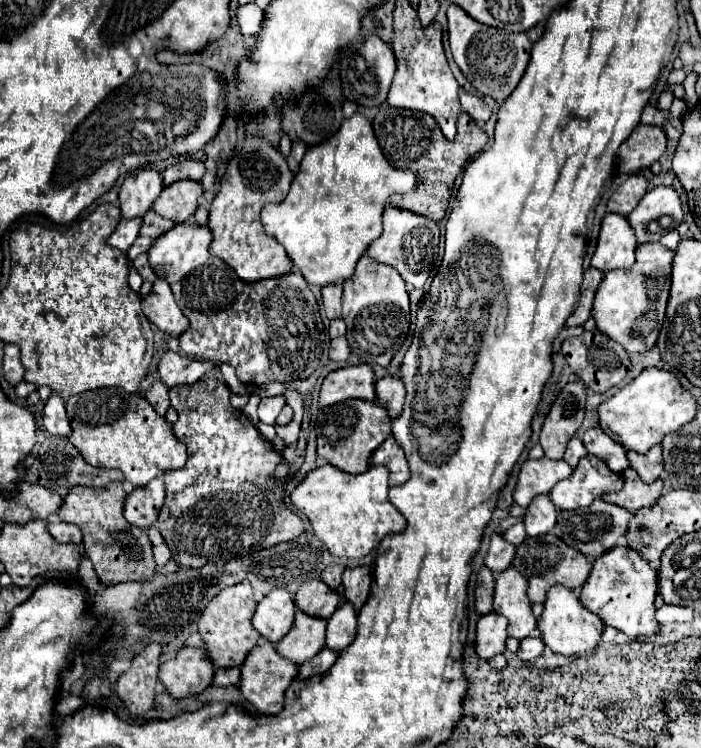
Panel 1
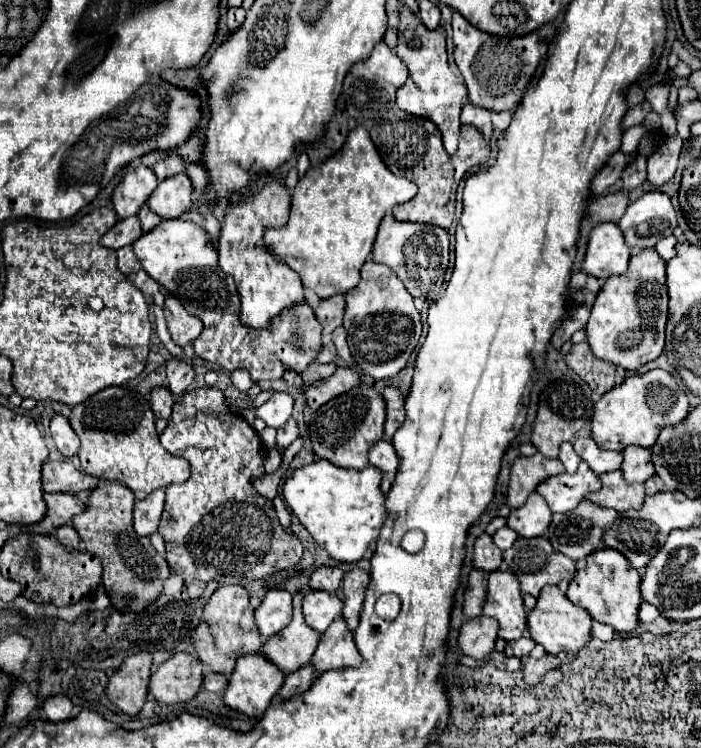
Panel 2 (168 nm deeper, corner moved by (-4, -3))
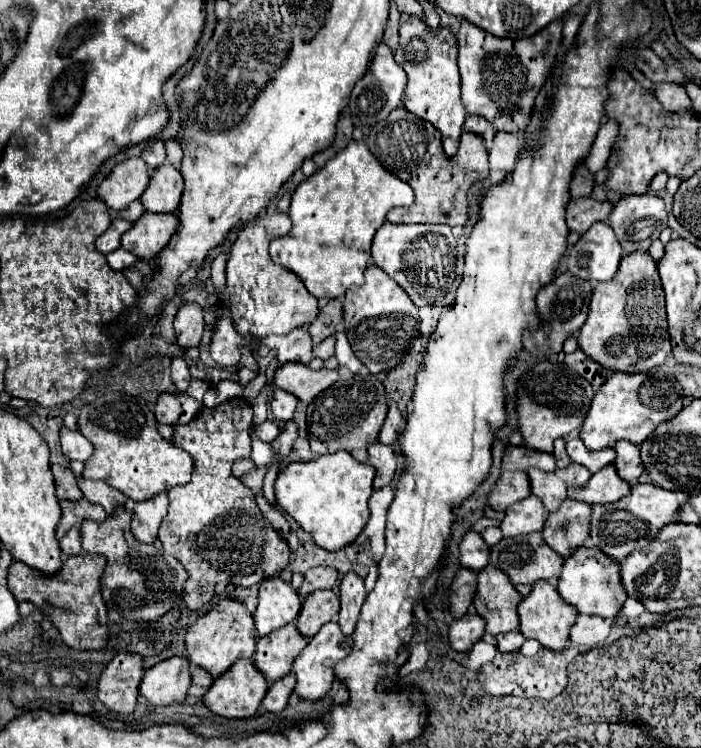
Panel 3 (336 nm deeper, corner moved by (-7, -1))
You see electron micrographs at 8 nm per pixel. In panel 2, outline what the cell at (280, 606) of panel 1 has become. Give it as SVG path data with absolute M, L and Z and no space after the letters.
M270 589L256 609L256 625L264 639L282 631L292 619L292 595L284 589Z

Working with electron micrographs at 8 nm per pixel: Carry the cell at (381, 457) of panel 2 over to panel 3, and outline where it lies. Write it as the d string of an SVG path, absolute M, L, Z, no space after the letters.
M373 443L369 449L369 463L375 467L377 475L375 475L375 489L381 489L385 485L391 485L393 477L395 477L395 469L397 469L397 455L393 451L391 445L383 445L383 443Z

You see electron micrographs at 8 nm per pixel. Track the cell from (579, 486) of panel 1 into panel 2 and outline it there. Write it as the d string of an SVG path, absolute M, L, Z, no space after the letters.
M580 463L574 475L562 473L556 477L548 477L542 481L536 491L546 499L552 513L568 513L576 509L584 495L600 489L600 477L588 469L588 465Z

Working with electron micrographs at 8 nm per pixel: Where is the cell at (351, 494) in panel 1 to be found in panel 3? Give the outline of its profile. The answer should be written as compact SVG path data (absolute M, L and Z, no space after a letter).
M337 451L331 455L321 455L311 461L293 461L281 469L275 481L275 499L281 509L285 509L307 533L311 533L313 541L325 551L341 551L347 545L355 543L355 539L363 533L369 521L369 497L373 493L375 469L369 463L355 461L349 453Z

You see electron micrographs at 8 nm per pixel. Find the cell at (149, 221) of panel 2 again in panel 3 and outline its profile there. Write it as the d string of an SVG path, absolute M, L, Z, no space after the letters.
M135 201L135 203L131 203L125 211L119 211L119 217L121 219L127 219L127 221L137 221L141 215L145 213L145 207L143 207L143 203L141 201Z

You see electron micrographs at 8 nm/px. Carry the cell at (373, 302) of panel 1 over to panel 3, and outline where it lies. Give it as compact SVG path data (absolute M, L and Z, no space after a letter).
M369 265L365 269L365 283L351 287L345 293L345 333L357 359L369 369L371 375L393 371L403 357L407 357L413 341L419 337L417 305L381 267Z

